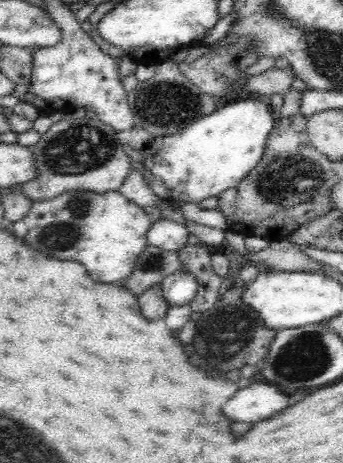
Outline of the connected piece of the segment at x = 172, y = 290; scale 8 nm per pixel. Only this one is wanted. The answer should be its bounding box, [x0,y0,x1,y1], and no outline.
[159,270,198,307]

